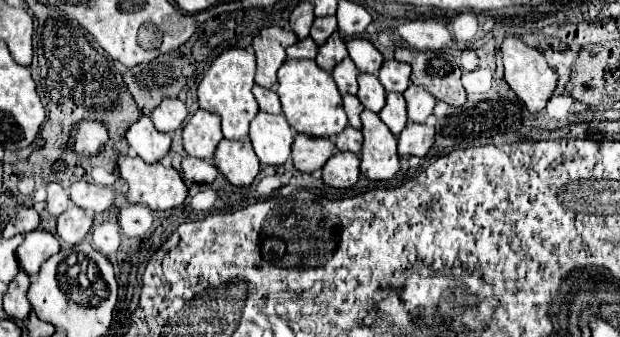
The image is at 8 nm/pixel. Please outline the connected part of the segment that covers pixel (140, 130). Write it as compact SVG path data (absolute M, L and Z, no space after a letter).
M141 117L127 131L127 143L137 151L145 163L155 163L169 153L171 137L159 133L149 117Z

